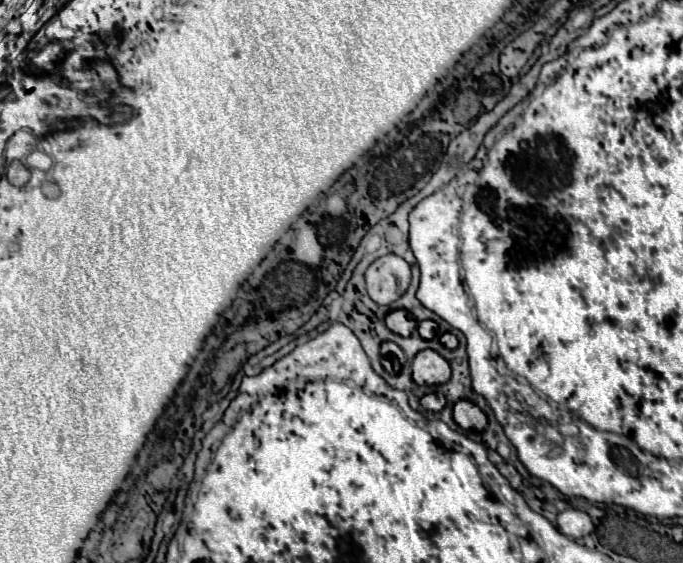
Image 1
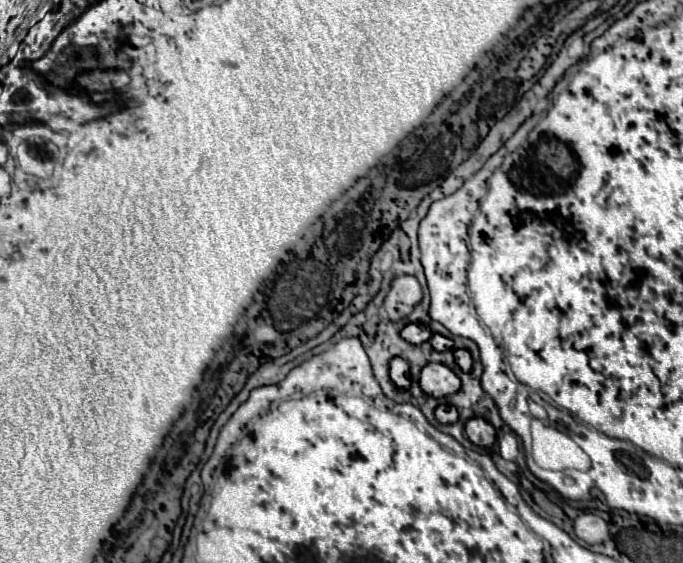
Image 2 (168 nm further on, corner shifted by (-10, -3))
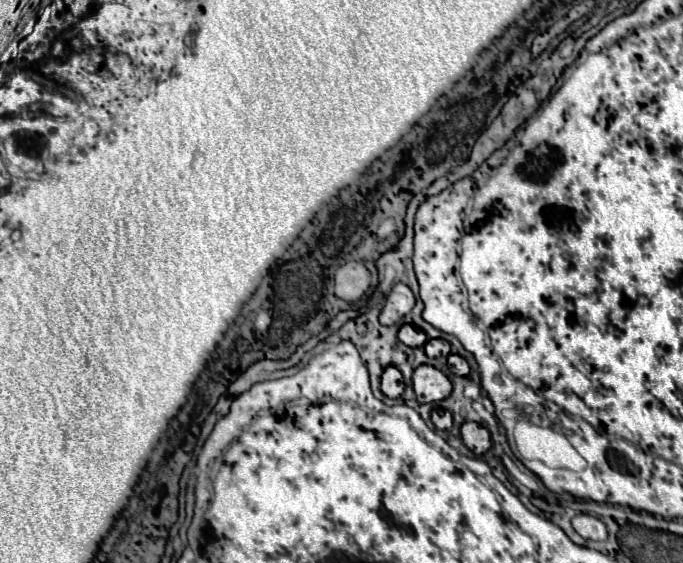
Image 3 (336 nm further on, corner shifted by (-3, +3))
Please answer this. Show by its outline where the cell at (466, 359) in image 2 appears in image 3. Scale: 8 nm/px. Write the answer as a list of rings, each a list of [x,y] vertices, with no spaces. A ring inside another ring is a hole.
[[[450,355],[447,358],[447,362],[454,374],[458,376],[468,376],[470,373],[470,367],[466,365],[466,360],[460,355]]]

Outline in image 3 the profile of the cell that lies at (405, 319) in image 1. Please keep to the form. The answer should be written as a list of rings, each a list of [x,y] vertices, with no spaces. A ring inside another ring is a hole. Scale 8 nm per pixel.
[[[402,325],[398,331],[398,337],[404,345],[410,345],[410,347],[422,347],[428,341],[426,333],[416,329],[414,325]]]

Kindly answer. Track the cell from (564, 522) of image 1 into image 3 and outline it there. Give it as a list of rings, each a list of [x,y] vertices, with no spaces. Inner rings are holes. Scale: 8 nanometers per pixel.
[[[578,513],[572,519],[572,527],[576,529],[578,535],[582,535],[584,539],[592,539],[592,541],[604,541],[608,537],[606,525],[594,517],[594,515],[586,515],[586,513]]]

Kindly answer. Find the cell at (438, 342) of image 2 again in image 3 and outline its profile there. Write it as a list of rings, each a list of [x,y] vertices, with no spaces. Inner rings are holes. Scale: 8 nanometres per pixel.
[[[430,339],[424,345],[424,350],[428,357],[442,357],[442,355],[450,353],[450,343],[444,339]]]

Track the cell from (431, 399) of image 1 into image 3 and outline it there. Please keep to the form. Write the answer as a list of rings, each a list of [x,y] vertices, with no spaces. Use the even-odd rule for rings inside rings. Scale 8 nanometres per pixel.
[[[436,407],[432,411],[432,423],[438,427],[438,429],[450,429],[452,427],[452,415],[442,409],[442,407]]]

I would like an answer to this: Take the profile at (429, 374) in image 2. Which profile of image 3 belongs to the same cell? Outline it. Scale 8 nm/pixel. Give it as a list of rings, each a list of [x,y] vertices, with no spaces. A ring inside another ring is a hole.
[[[420,365],[414,371],[414,391],[418,403],[438,403],[452,393],[452,383],[436,367]]]

